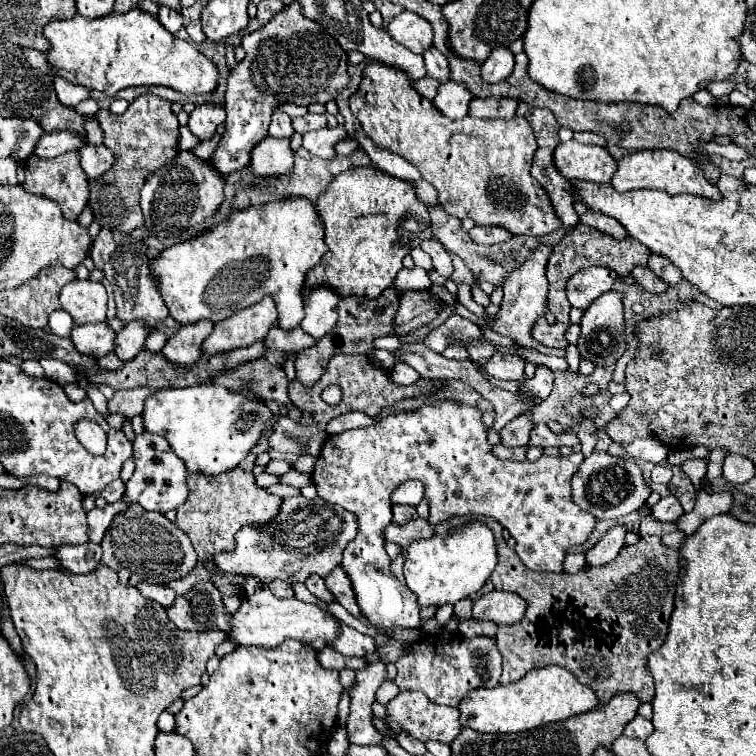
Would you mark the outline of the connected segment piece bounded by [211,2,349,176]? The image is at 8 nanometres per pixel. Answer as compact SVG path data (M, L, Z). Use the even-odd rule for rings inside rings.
M291 2L261 30L241 38L245 58L231 70L227 78L227 130L219 142L219 150L211 156L213 166L221 174L247 168L251 150L267 136L269 118L275 106L293 102L309 106L313 102L333 100L349 82L347 54L327 36L325 28L311 24L301 16L299 4Z

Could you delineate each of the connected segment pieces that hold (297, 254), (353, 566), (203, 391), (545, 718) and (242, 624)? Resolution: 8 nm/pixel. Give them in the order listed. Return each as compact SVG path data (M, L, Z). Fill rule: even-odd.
M285 198L263 206L231 212L213 230L201 232L193 240L165 248L159 260L151 262L153 276L179 324L193 324L209 318L221 322L241 308L257 304L263 296L273 296L281 328L301 324L301 288L307 270L325 254L325 232L321 216L307 198Z
M451 400L437 406L423 406L419 412L389 416L387 420L379 420L375 426L345 430L337 436L329 436L325 448L319 454L319 460L313 470L313 482L319 498L329 504L343 506L345 510L357 514L359 534L349 548L343 552L341 568L351 580L355 600L363 616L369 618L371 624L383 626L381 632L389 636L395 626L417 628L421 622L421 608L417 604L417 596L401 584L393 572L389 570L389 556L383 550L383 530L391 522L391 490L405 480L421 480L425 484L425 498L431 504L429 522L439 524L455 514L475 514L475 516L491 516L501 522L509 534L517 542L517 554L523 564L531 570L543 572L563 572L563 558L567 550L575 544L587 540L591 530L595 528L595 518L587 516L577 504L571 500L571 476L577 472L581 462L585 460L583 452L573 452L571 456L547 456L543 454L537 462L513 462L499 460L491 454L487 444L487 428L481 422L481 412L469 406L455 404Z
M213 384L157 390L145 402L145 430L161 434L189 472L221 474L237 468L265 434L275 432L277 416L263 400L249 400Z
M543 666L527 672L521 680L497 688L477 688L467 692L459 702L459 722L465 728L485 734L513 734L539 728L551 722L563 722L577 714L597 708L593 690L577 682L577 678L561 666Z
M259 584L255 588L255 594L245 596L243 606L233 614L233 630L229 632L229 638L241 646L263 646L263 648L275 648L285 638L307 640L307 642L321 638L327 644L333 644L341 632L341 626L343 622L329 610L321 608L319 604L301 602L297 598L279 600L271 594L267 584Z

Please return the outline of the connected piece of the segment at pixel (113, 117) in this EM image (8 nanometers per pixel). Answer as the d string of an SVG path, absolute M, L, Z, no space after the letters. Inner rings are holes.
M143 94L135 98L123 114L113 114L111 110L99 110L97 120L103 128L103 144L115 152L115 170L105 172L97 180L91 180L89 204L95 210L95 220L101 228L119 230L131 234L135 228L143 226L143 212L139 208L139 190L149 172L157 170L161 164L177 154L179 120L171 110L171 102L153 94Z

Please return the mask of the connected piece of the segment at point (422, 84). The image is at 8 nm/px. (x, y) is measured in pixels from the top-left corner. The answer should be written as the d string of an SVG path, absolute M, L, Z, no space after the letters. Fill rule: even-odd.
M425 76L425 78L421 78L421 80L413 80L413 88L415 88L421 96L425 96L425 98L429 98L429 100L435 98L439 86L441 86L441 82L435 80L435 78L431 78L431 76Z

